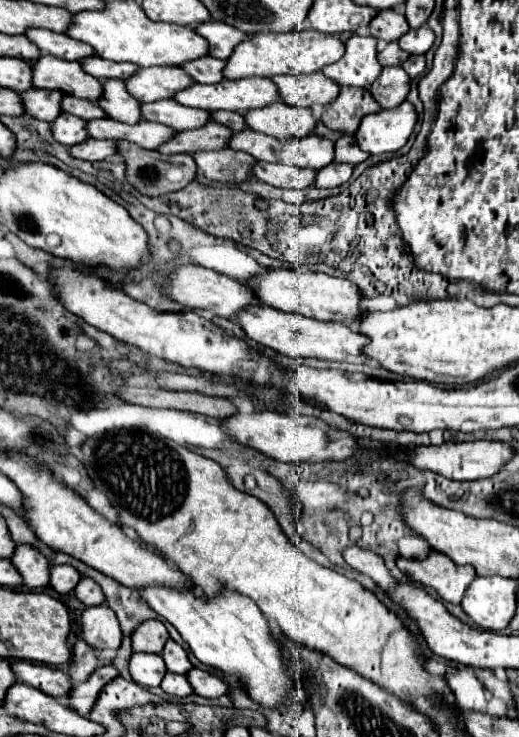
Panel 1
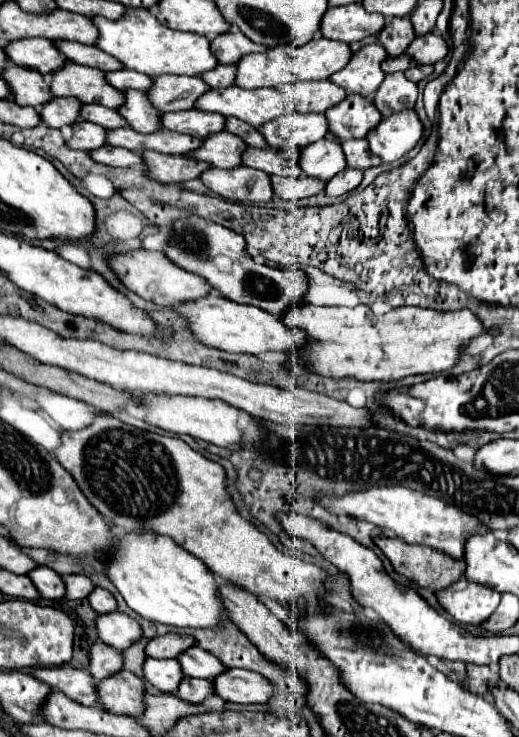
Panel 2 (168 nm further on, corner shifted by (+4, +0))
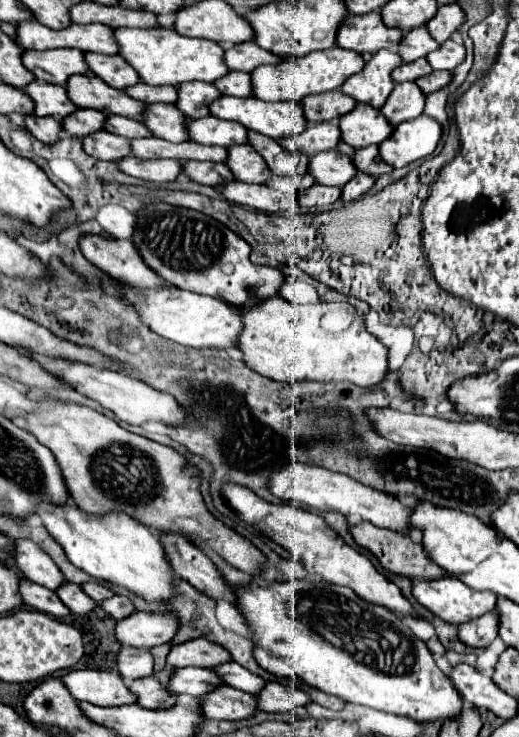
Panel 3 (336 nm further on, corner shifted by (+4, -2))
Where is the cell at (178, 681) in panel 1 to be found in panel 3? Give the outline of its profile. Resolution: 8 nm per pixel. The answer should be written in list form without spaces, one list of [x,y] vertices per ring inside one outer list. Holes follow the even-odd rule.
[[[224,685],[220,687],[220,691],[212,691],[210,695],[206,695],[206,699],[202,699],[202,709],[208,719],[242,721],[256,715],[258,699],[250,693]]]

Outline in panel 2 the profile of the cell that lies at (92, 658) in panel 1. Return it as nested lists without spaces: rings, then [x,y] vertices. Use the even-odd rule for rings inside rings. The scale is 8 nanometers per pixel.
[[[96,641],[90,647],[90,663],[88,673],[94,681],[100,681],[102,677],[110,677],[110,673],[116,673],[122,669],[122,655],[116,649],[110,649],[110,645]]]

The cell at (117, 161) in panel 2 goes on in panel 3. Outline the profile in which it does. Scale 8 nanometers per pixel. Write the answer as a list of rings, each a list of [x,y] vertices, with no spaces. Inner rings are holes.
[[[130,157],[130,159],[122,159],[118,167],[122,167],[122,171],[132,177],[152,183],[172,183],[182,175],[182,163],[178,163],[176,159],[144,161],[138,157]]]

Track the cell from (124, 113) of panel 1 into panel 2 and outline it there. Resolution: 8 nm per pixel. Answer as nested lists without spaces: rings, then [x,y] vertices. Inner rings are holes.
[[[126,89],[122,91],[126,101],[124,105],[118,109],[118,113],[128,121],[128,125],[134,131],[140,133],[154,133],[160,129],[158,125],[158,109],[152,107],[152,103],[148,101],[148,97],[142,91],[136,89]]]

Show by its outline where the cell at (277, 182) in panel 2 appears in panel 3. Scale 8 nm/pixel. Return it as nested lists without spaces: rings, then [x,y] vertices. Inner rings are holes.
[[[314,185],[306,191],[302,191],[298,195],[300,199],[300,205],[302,207],[326,207],[326,205],[332,205],[340,199],[342,195],[342,189],[340,187],[322,187],[322,185]]]

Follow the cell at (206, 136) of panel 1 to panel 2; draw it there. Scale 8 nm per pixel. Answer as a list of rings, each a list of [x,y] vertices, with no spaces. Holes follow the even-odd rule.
[[[220,131],[220,133],[214,133],[214,137],[206,137],[202,141],[202,145],[190,153],[186,153],[186,157],[190,159],[200,159],[200,161],[206,161],[214,167],[222,167],[222,169],[232,169],[236,165],[240,165],[240,155],[242,155],[242,149],[246,149],[246,143],[228,133],[228,131]]]

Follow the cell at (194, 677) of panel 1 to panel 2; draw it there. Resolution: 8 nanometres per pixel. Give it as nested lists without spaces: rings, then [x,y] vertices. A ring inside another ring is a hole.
[[[226,669],[212,679],[214,693],[232,703],[266,703],[274,687],[262,675],[246,669]]]

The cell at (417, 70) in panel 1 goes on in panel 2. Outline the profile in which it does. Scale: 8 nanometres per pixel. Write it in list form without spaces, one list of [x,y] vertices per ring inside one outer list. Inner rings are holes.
[[[414,65],[414,67],[410,67],[404,75],[406,75],[406,79],[418,83],[418,81],[426,79],[430,73],[432,73],[432,67],[430,67],[430,65]]]

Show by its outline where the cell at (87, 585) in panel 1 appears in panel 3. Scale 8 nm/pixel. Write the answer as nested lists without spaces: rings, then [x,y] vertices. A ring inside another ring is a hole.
[[[114,595],[114,597],[106,599],[106,601],[102,603],[102,609],[104,609],[108,615],[112,615],[116,621],[126,619],[126,617],[130,617],[130,615],[136,611],[134,605],[132,605],[132,601],[130,601],[128,597],[124,597],[124,595]]]

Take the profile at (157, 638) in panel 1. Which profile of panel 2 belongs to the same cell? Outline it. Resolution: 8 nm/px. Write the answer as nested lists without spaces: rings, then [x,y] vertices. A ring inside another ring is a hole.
[[[166,633],[166,635],[158,635],[154,639],[148,641],[146,645],[146,655],[148,657],[156,657],[156,659],[174,659],[178,657],[178,653],[182,653],[182,649],[188,649],[194,645],[194,639],[188,635],[178,635],[178,633]]]

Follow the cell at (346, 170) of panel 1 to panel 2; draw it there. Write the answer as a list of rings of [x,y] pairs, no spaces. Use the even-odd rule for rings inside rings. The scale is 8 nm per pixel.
[[[348,167],[348,169],[344,169],[342,173],[338,173],[336,177],[332,177],[332,179],[326,183],[324,193],[326,193],[326,195],[332,195],[332,197],[336,197],[336,195],[346,195],[346,193],[354,191],[354,189],[360,185],[360,181],[362,181],[362,171]]]

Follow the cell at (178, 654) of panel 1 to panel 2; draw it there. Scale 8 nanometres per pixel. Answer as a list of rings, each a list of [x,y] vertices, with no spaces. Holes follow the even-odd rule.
[[[192,647],[192,649],[184,649],[178,655],[178,663],[182,667],[182,673],[186,677],[202,677],[202,679],[210,679],[216,677],[218,673],[222,673],[226,667],[220,665],[220,661],[206,653],[200,647]]]

